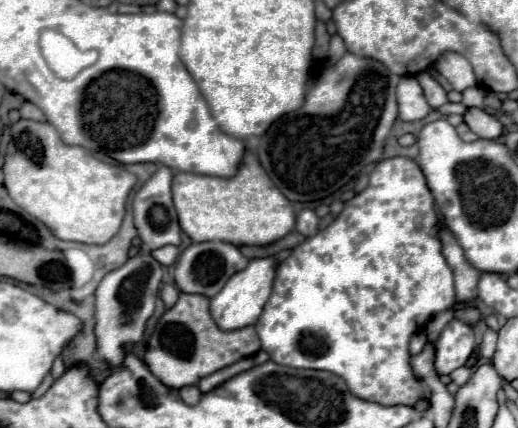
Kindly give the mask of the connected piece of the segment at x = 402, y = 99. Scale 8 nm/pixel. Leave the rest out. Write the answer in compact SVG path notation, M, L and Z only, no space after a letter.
M413 76L401 78L397 86L397 104L399 104L399 118L407 122L423 120L431 112L431 106L423 96L423 88L419 86L419 82L415 82Z

